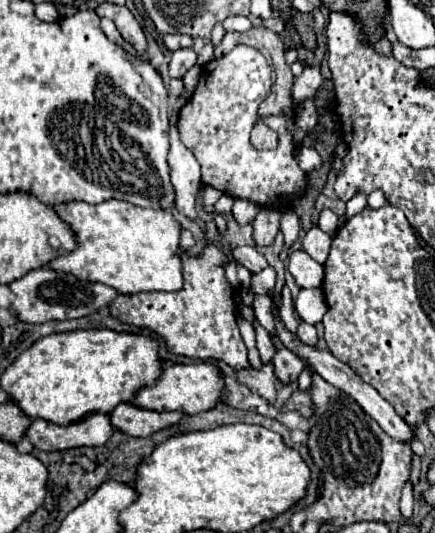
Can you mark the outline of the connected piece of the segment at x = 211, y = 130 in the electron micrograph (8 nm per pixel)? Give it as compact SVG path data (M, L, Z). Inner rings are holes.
M236 45L230 53L226 53L220 59L210 61L202 67L200 83L190 97L190 101L182 107L178 117L178 133L182 143L194 153L196 161L202 167L202 183L230 195L254 201L258 205L270 205L280 203L286 197L292 197L294 193L302 191L306 183L304 171L298 167L294 159L294 143L288 133L288 121L286 117L266 117L264 123L278 133L278 147L272 151L256 151L250 143L250 131L258 123L258 105L270 95L272 81L270 81L270 67L260 51L248 45Z

